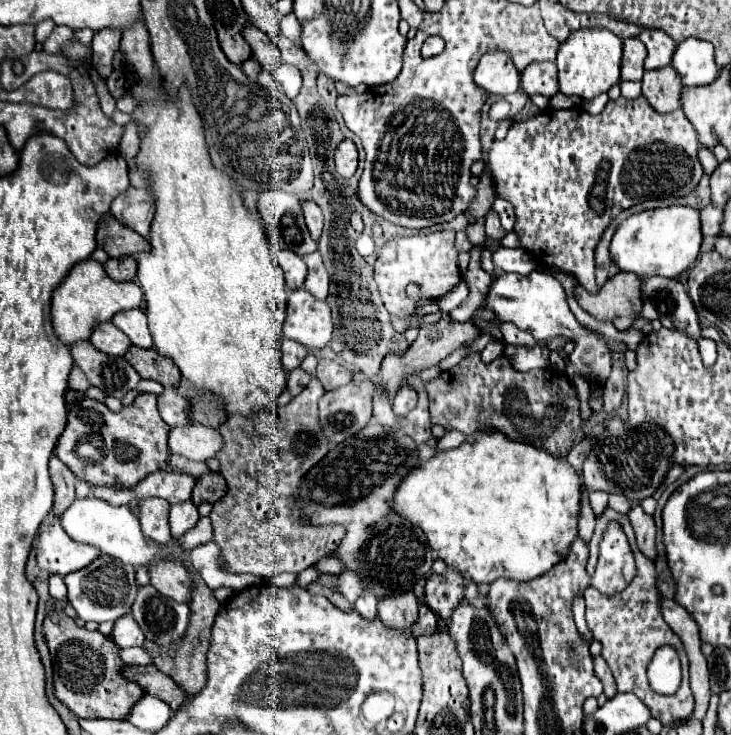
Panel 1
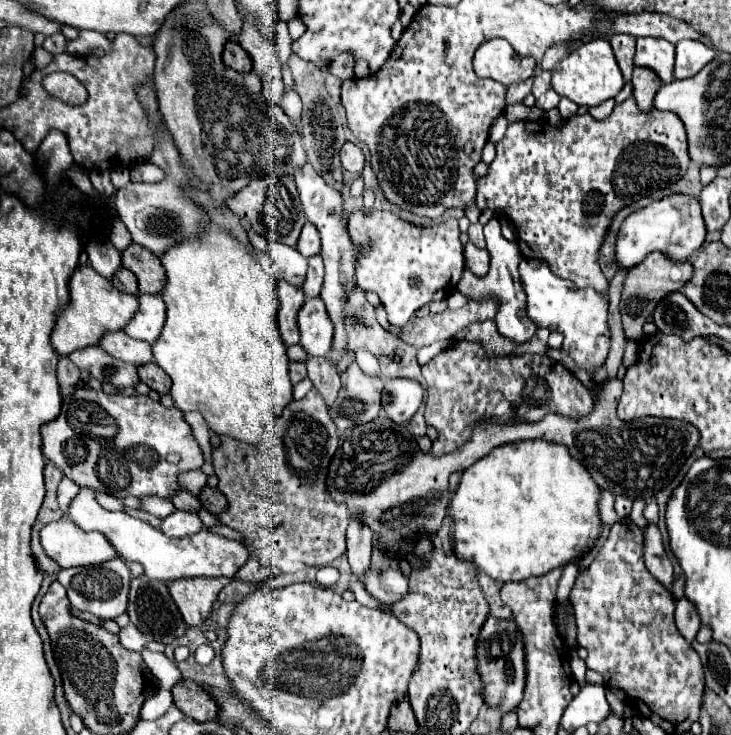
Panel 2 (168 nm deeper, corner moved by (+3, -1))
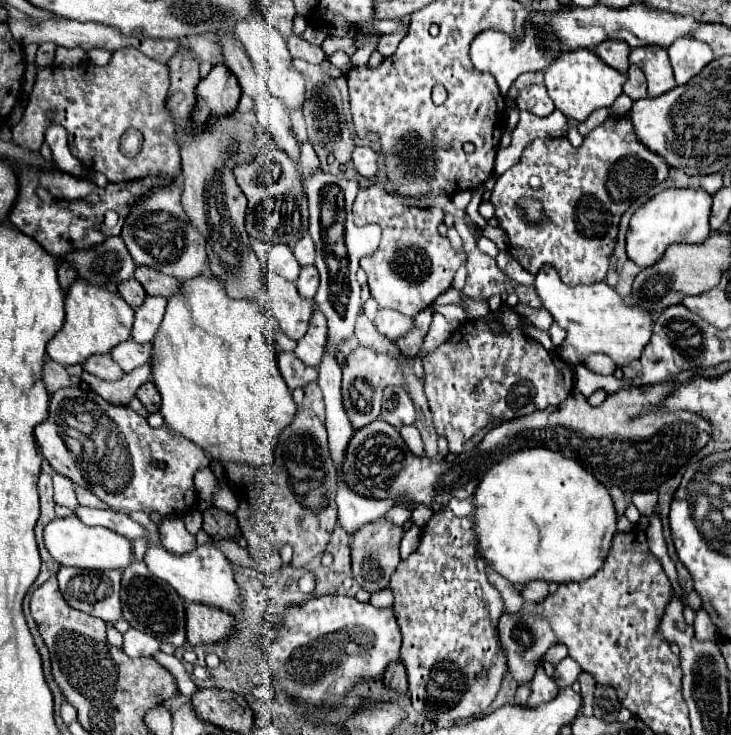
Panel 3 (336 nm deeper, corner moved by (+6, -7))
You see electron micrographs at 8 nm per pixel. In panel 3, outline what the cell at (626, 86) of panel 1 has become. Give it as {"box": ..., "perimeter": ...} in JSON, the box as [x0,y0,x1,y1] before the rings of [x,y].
{"box":[610,94,632,116],"perimeter":[[[620,94],[620,96],[614,100],[614,104],[610,106],[610,112],[612,112],[614,116],[622,116],[622,114],[626,114],[630,108],[632,108],[632,100],[630,100],[626,94]]]}

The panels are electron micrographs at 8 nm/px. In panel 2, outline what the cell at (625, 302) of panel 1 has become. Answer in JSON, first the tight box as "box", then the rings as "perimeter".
{"box":[621,252,693,340],"perimeter":[[[651,252],[651,256],[647,256],[641,264],[633,266],[627,272],[621,296],[621,318],[623,318],[625,338],[637,340],[639,336],[643,336],[643,324],[647,322],[647,318],[651,318],[659,300],[663,300],[671,292],[681,290],[683,284],[691,280],[691,276],[693,276],[691,260],[671,260],[669,256],[663,256],[663,252]]]}

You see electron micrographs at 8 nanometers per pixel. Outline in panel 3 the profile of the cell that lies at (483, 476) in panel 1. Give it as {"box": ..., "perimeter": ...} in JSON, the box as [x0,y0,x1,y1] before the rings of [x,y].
{"box":[472,448,616,584],"perimeter":[[[524,448],[496,462],[478,482],[472,504],[478,552],[494,572],[512,584],[528,584],[532,580],[558,584],[586,580],[600,570],[616,534],[616,512],[606,486],[600,486],[578,462],[548,448]]]}

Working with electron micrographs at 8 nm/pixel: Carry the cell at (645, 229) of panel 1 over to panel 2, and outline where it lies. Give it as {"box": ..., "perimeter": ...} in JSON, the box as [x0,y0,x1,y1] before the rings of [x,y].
{"box":[617,194,705,268],"perimeter":[[[669,194],[661,200],[647,204],[645,208],[629,214],[617,236],[617,262],[623,268],[633,268],[643,262],[655,250],[665,252],[671,258],[687,258],[705,242],[705,224],[699,208],[699,196]]]}

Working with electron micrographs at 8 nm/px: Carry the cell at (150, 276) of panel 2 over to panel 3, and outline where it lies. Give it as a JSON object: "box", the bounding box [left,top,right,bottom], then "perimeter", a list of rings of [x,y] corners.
{"box":[134,266,178,298],"perimeter":[[[136,266],[134,278],[144,286],[148,296],[164,296],[170,298],[178,292],[178,280],[172,276],[166,276],[150,266]]]}

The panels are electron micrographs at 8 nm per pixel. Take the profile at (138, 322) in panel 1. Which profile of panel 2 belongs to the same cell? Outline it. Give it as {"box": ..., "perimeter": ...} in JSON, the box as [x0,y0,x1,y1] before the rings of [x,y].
{"box":[125,294,165,344],"perimeter":[[[139,294],[139,310],[125,326],[125,332],[135,340],[145,340],[153,344],[161,334],[165,324],[165,304],[161,296]]]}

